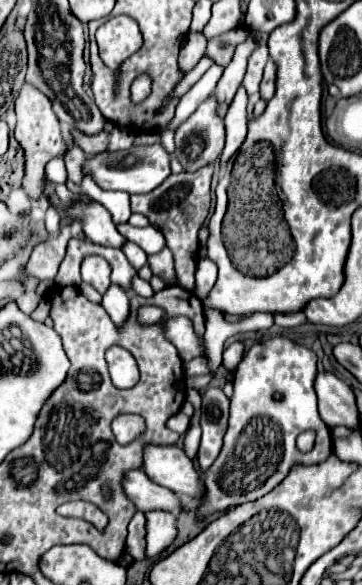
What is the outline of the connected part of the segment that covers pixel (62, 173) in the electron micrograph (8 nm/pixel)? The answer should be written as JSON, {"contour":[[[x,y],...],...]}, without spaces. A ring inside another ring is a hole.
{"contour":[[[53,158],[53,160],[49,160],[49,164],[45,166],[45,174],[47,174],[47,178],[51,180],[51,182],[55,182],[55,184],[65,184],[65,180],[67,180],[67,170],[65,170],[65,164],[63,164],[63,158]]]}

